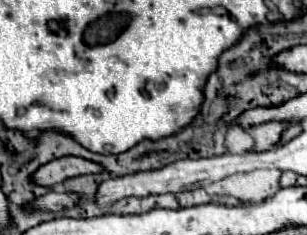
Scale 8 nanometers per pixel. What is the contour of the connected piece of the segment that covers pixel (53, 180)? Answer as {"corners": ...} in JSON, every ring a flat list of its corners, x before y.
{"corners":[[65,156,65,158,57,158,57,160,41,166,35,172,33,180,35,180,35,184,41,184,41,186,55,186,67,178,81,176,81,174,97,174,101,170,103,168,99,164,93,164,89,160,83,160,77,156]]}

